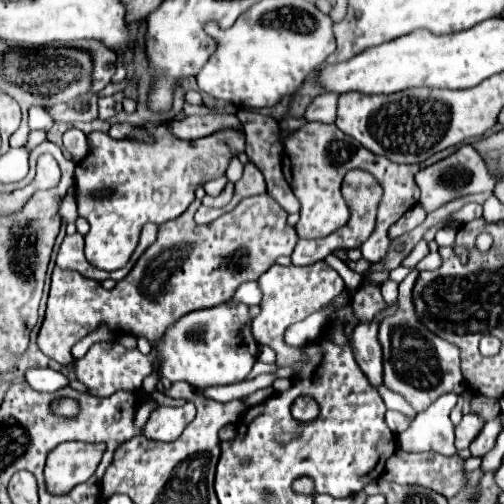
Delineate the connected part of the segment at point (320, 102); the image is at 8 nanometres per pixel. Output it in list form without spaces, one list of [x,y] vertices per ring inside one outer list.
[[[324,92],[324,94],[320,94],[312,100],[312,104],[304,112],[304,118],[308,122],[318,120],[318,122],[332,124],[334,118],[336,118],[336,104],[338,104],[338,94]]]

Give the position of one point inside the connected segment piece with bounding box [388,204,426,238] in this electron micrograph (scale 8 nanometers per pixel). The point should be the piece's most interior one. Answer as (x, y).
(416, 216)

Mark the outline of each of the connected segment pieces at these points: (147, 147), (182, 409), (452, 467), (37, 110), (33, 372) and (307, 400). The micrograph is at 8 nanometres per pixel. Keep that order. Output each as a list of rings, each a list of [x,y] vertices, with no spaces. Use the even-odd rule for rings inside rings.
[[[148,122],[146,128],[154,136],[154,144],[140,144],[136,140],[114,140],[104,132],[90,132],[90,152],[76,164],[76,202],[78,216],[86,218],[90,224],[90,232],[86,234],[86,258],[92,266],[102,270],[118,270],[124,266],[124,256],[130,256],[138,244],[140,230],[146,222],[164,224],[168,220],[178,218],[194,200],[194,192],[200,184],[224,176],[232,158],[244,152],[244,132],[236,128],[224,128],[210,136],[198,140],[180,140],[172,136],[164,122]],[[102,190],[110,190],[108,196],[98,198],[96,194]]]
[[[192,402],[184,406],[158,406],[152,410],[150,418],[144,424],[144,436],[150,440],[176,440],[182,430],[192,422],[196,408]]]
[[[394,452],[386,460],[384,468],[384,480],[396,482],[396,484],[414,484],[414,486],[424,486],[428,490],[434,490],[442,494],[444,498],[452,498],[456,492],[464,490],[464,460],[456,454],[452,458],[434,454],[434,452]]]
[[[40,106],[30,108],[30,118],[28,118],[30,130],[44,130],[44,132],[48,132],[52,128],[52,124],[54,122],[52,122],[50,114],[44,108],[40,108]]]
[[[30,368],[24,376],[36,392],[58,392],[68,386],[68,378],[52,368]]]
[[[310,396],[298,397],[291,407],[291,414],[302,422],[308,422],[314,416],[318,416],[318,404]]]

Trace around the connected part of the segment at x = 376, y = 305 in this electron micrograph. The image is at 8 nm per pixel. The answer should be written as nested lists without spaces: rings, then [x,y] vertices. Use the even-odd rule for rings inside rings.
[[[370,284],[362,286],[352,298],[352,310],[354,310],[354,314],[358,314],[360,324],[372,322],[386,308],[388,308],[388,304],[382,300],[378,286],[370,286]]]

